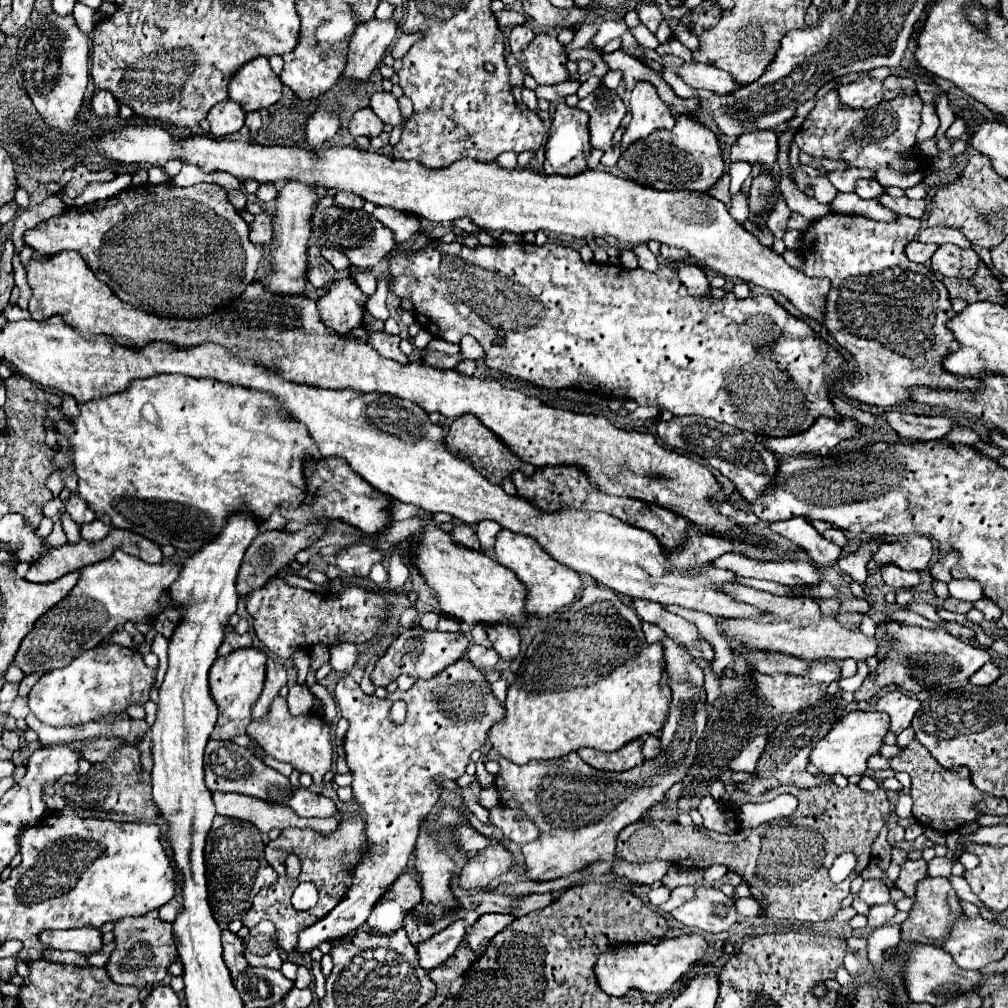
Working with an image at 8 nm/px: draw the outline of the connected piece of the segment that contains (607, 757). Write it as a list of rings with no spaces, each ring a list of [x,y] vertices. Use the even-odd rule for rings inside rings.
[[[635,739],[621,747],[619,751],[605,753],[597,749],[579,749],[577,755],[591,767],[603,769],[603,771],[629,771],[637,765],[643,763],[643,753],[641,753],[641,739]]]

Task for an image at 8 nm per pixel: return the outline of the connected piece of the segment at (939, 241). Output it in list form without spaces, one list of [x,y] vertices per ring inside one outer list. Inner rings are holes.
[[[927,227],[919,233],[917,241],[921,243],[935,243],[935,245],[945,245],[945,243],[953,243],[961,249],[969,249],[971,243],[967,241],[967,237],[951,227]]]

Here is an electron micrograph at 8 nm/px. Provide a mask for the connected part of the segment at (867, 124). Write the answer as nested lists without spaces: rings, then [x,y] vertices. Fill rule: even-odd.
[[[829,91],[825,97],[821,97],[815,105],[815,109],[809,113],[801,129],[795,133],[795,143],[803,153],[811,153],[813,157],[825,157],[825,159],[839,159],[847,161],[853,167],[859,169],[871,169],[875,174],[875,179],[884,187],[899,187],[908,189],[920,183],[925,176],[933,174],[938,170],[929,166],[924,171],[915,171],[913,173],[906,169],[906,161],[911,158],[911,149],[917,145],[917,129],[919,129],[919,115],[921,115],[923,101],[917,93],[913,95],[901,95],[891,101],[883,101],[881,105],[875,105],[871,109],[843,109],[839,107],[839,99],[835,91]]]

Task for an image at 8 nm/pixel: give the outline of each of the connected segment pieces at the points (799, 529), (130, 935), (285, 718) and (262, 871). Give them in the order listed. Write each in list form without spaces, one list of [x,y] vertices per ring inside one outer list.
[[[797,517],[797,519],[789,519],[789,521],[777,521],[777,523],[771,523],[769,525],[771,531],[787,537],[789,541],[793,541],[795,545],[799,545],[809,561],[813,561],[813,565],[817,565],[817,569],[825,569],[825,567],[831,567],[837,563],[839,555],[841,555],[841,549],[835,545],[835,543],[829,543],[827,539],[823,539],[815,527],[805,521],[803,517]]]
[[[149,911],[141,917],[127,917],[117,921],[113,933],[117,949],[111,953],[109,963],[105,965],[109,977],[119,985],[135,985],[137,989],[143,989],[147,983],[159,985],[167,975],[167,967],[177,959],[171,923],[161,921],[157,911]]]
[[[275,697],[273,705],[269,707],[269,717],[263,717],[261,721],[252,721],[247,727],[247,735],[255,739],[259,746],[277,761],[291,763],[295,769],[309,773],[313,777],[315,785],[323,783],[323,775],[331,769],[331,727],[323,725],[321,717],[315,713],[293,717],[287,709],[285,697]]]
[[[215,817],[213,827],[207,835],[205,859],[207,859],[207,881],[209,881],[209,903],[219,925],[229,925],[239,919],[253,903],[253,897],[269,885],[277,883],[275,869],[265,861],[265,845],[255,825],[241,819]]]

